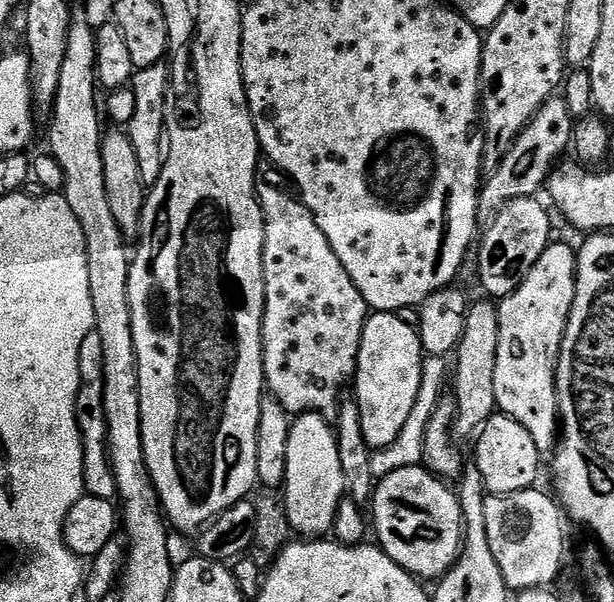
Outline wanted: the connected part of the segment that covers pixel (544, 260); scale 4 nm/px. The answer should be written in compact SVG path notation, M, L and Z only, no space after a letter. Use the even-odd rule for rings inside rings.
M558 240L551 241L546 250L536 260L532 272L524 276L520 288L497 303L500 320L500 348L496 348L496 407L507 414L516 424L524 424L524 429L532 440L536 440L539 452L555 449L560 434L560 415L558 412L558 389L556 388L556 368L568 316L572 312L572 300L576 296L576 272L578 256L575 247L565 246Z

